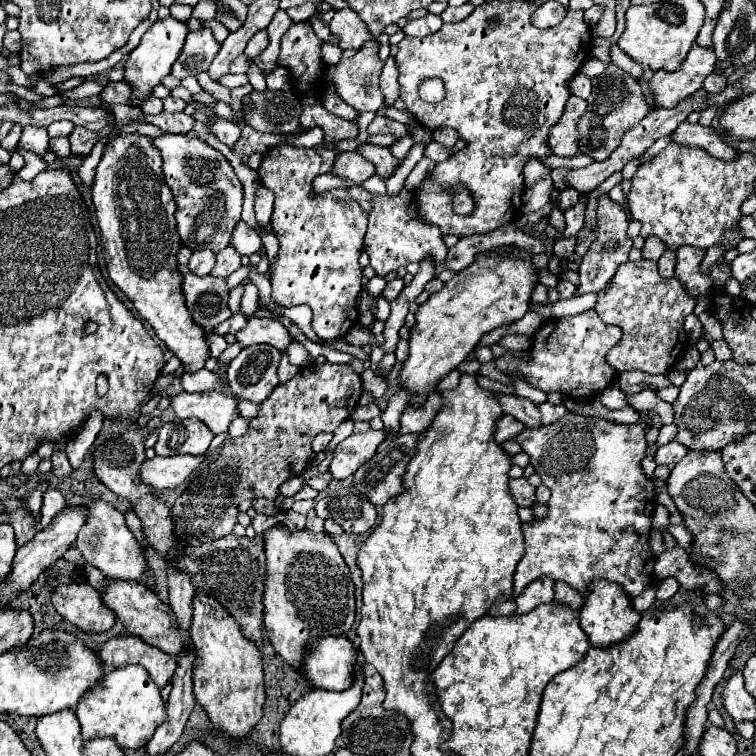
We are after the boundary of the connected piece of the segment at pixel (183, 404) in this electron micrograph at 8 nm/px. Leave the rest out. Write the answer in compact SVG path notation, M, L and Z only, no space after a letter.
M219 390L197 394L179 392L171 396L171 408L179 420L199 418L213 434L227 432L229 422L237 418L237 400Z

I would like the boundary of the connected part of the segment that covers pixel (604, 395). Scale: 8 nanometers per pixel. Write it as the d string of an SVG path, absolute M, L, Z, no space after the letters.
M607 386L607 388L599 394L599 400L601 400L603 406L607 406L607 408L611 408L611 410L621 410L621 408L627 406L625 396L627 396L627 394L621 392L617 386Z

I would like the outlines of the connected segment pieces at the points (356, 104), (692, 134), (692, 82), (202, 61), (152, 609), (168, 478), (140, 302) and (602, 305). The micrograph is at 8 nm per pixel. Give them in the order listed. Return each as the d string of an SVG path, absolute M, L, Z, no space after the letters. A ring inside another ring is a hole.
M369 40L353 58L341 60L337 66L329 66L325 70L325 76L335 84L337 94L349 106L353 106L359 114L361 112L377 112L383 106L383 94L379 90L379 76L381 76L383 62L377 58L377 50L379 50L377 40Z
M681 122L677 126L677 130L671 134L671 142L701 148L707 154L711 154L719 160L725 160L725 162L737 160L737 156L739 156L739 152L733 150L729 144L725 144L713 128L707 128L707 126L701 126L701 124L693 126L689 122Z
M693 46L687 60L677 72L655 72L649 80L649 90L653 92L653 102L657 108L675 108L685 96L695 94L703 88L703 80L715 68L713 48Z
M209 28L189 32L179 58L173 64L171 74L175 78L185 78L197 72L205 72L213 58L217 56L219 48L221 44L213 38L213 32Z
M105 578L105 588L101 592L101 598L105 602L105 606L109 610L113 610L113 614L123 622L123 626L127 628L129 634L141 636L143 642L147 642L149 646L155 646L167 654L179 654L183 650L183 644L187 642L187 634L177 630L175 624L175 614L171 612L171 608L159 600L159 596L155 592L151 592L147 586L143 586L141 582L133 584L133 580L109 580Z
M155 456L153 460L145 460L139 468L139 478L143 484L155 488L155 490L165 490L165 488L177 488L183 484L183 480L205 460L205 456Z
M141 134L111 138L97 166L91 194L109 278L153 326L157 338L185 364L185 370L193 372L203 368L209 358L209 348L201 326L191 320L181 292L181 274L177 272L175 258L181 248L173 216L175 202L161 176L161 156L151 144L151 138Z
M639 260L621 264L607 288L597 294L595 304L599 318L605 324L619 326L623 332L617 346L607 354L611 368L617 372L643 370L647 374L667 374L683 348L687 348L683 322L693 308L695 298L675 278L659 276L657 262Z

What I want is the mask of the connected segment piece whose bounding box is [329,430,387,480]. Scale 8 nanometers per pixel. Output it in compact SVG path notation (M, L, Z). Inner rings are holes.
M369 430L365 434L351 434L343 442L337 444L333 462L329 466L335 480L349 478L357 472L359 466L363 466L371 456L377 452L379 444L387 438L383 430Z

